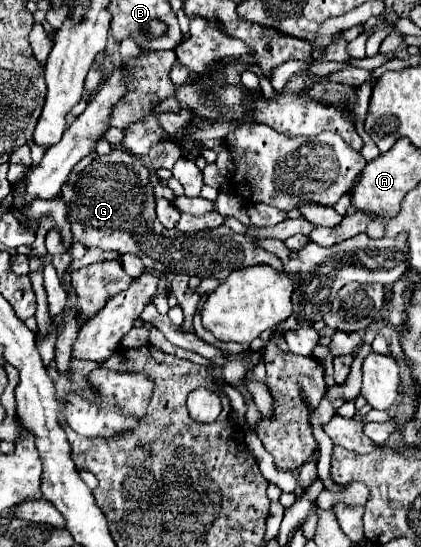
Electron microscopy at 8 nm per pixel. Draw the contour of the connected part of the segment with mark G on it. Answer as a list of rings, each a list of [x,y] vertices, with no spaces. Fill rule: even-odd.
[[[114,149],[104,157],[96,157],[78,177],[78,183],[74,187],[74,197],[70,201],[70,221],[72,221],[72,233],[74,239],[80,241],[86,247],[100,247],[106,251],[116,251],[116,253],[134,253],[142,259],[146,271],[158,271],[164,275],[188,275],[188,277],[214,277],[214,279],[226,279],[232,271],[250,267],[250,265],[270,265],[278,271],[282,271],[282,261],[274,255],[264,251],[262,247],[254,245],[254,241],[246,239],[246,235],[234,233],[230,227],[220,225],[216,229],[208,231],[194,231],[194,233],[182,233],[174,229],[162,227],[156,219],[154,211],[154,193],[152,185],[148,183],[148,169],[144,163],[126,151]]]

